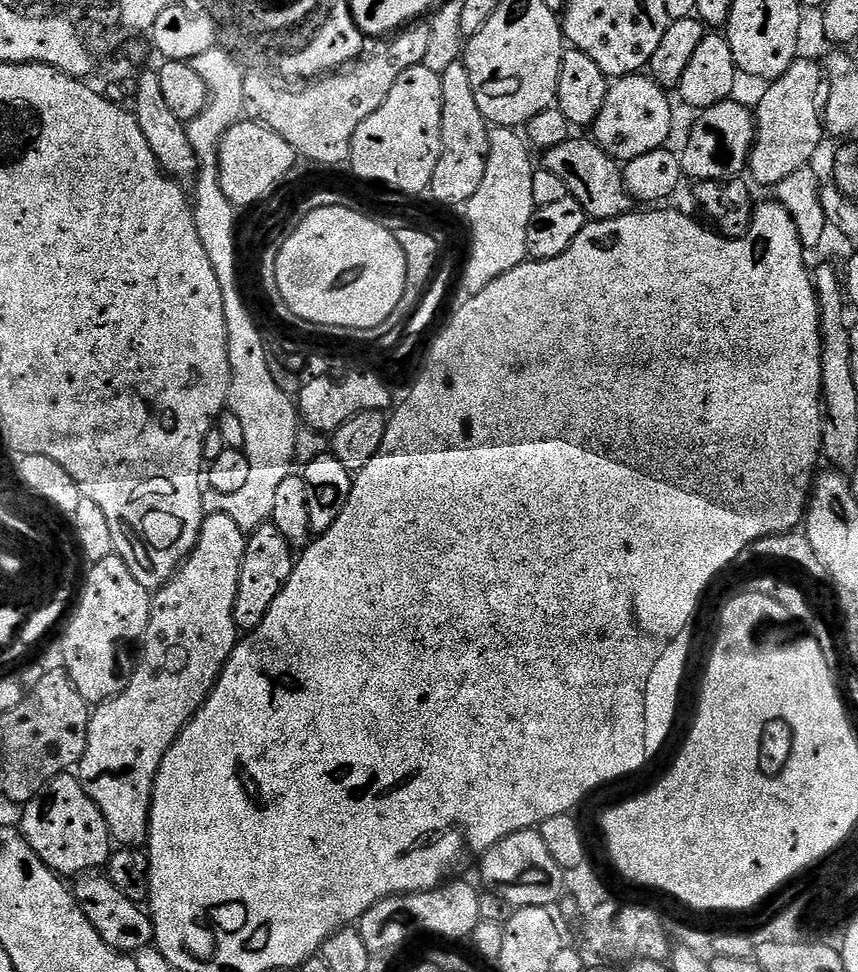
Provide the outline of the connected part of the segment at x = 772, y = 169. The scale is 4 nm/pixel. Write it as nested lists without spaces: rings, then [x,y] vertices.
[[[808,58],[793,64],[784,76],[769,83],[766,98],[754,108],[756,138],[747,165],[753,181],[777,186],[796,170],[811,165],[820,143],[826,139],[822,123],[822,72],[814,65]]]

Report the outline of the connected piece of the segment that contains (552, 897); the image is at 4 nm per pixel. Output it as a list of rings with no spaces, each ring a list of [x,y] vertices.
[[[527,828],[502,838],[502,842],[490,846],[490,850],[486,850],[483,856],[479,857],[478,864],[480,864],[480,880],[484,883],[483,891],[493,892],[513,909],[526,906],[552,908],[559,902],[560,895],[565,895],[565,873],[558,866],[558,862],[554,862],[550,849],[546,847],[546,842],[542,842],[542,834],[535,828]]]

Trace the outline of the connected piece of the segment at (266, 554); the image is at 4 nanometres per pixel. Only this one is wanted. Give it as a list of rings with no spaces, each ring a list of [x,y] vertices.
[[[271,522],[258,526],[248,536],[246,554],[242,558],[242,574],[238,578],[238,598],[234,598],[234,622],[241,633],[247,634],[262,626],[266,610],[270,610],[270,606],[274,606],[274,598],[282,594],[282,586],[286,586],[296,561],[294,545]]]

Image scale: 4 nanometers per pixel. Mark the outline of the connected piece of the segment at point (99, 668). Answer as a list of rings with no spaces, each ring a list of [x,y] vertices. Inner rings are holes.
[[[113,554],[87,569],[79,602],[60,644],[60,652],[64,655],[62,667],[74,682],[78,694],[95,706],[120,693],[122,676],[120,680],[116,673],[116,647],[123,640],[139,641],[143,637],[152,609],[152,596],[149,589],[143,588],[138,578],[130,574],[130,566]]]

